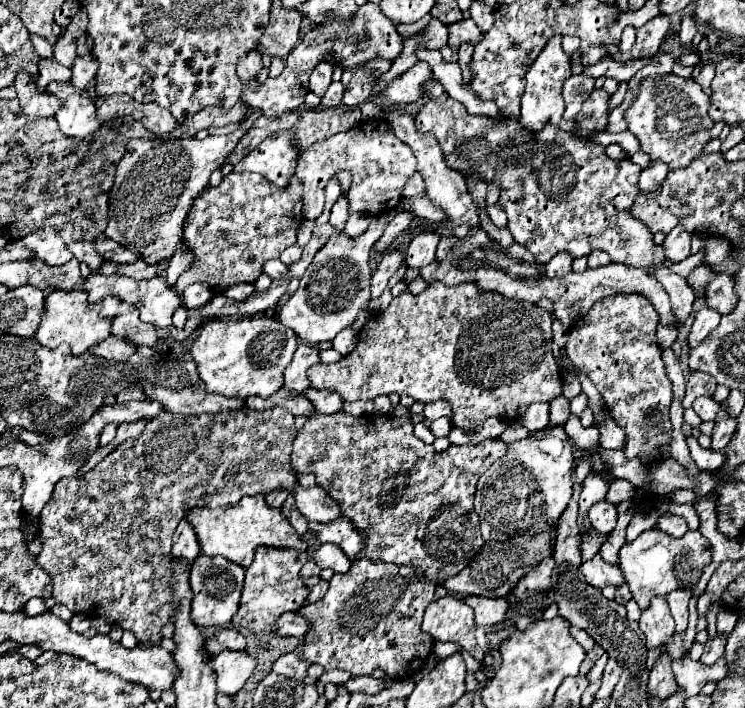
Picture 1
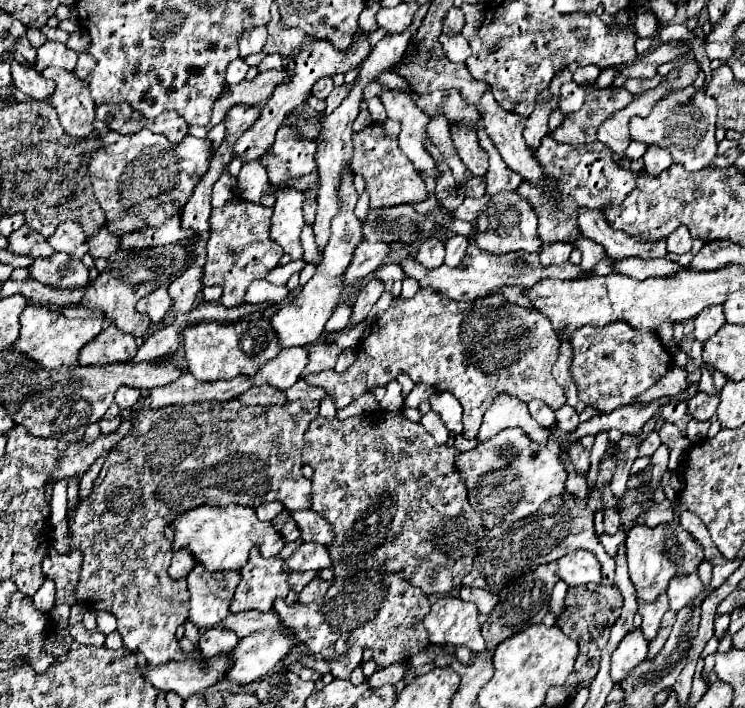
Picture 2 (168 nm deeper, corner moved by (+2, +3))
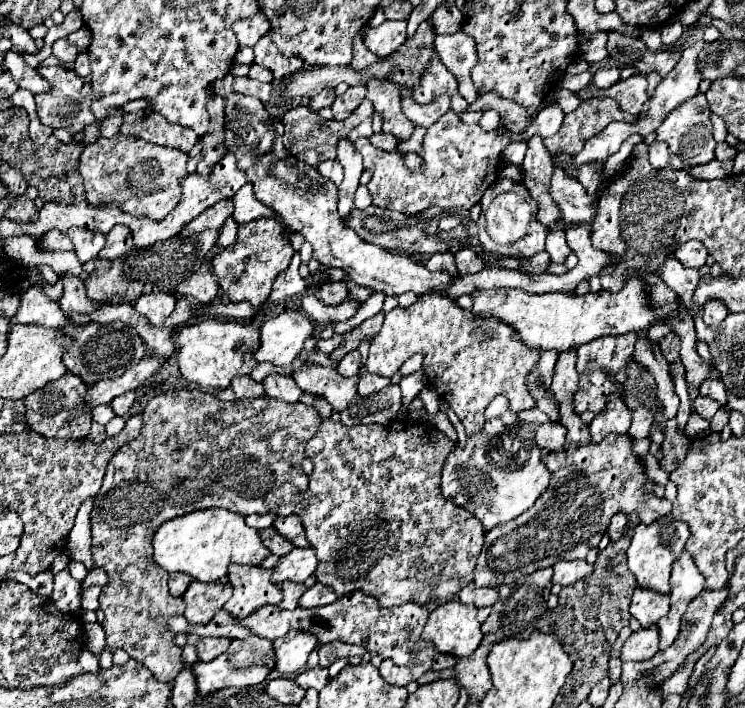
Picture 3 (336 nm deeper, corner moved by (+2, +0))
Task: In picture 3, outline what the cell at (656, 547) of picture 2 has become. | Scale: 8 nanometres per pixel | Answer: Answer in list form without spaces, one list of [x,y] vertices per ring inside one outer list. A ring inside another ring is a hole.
[[[666,514],[664,518],[658,518],[652,524],[638,524],[628,548],[628,568],[636,576],[638,586],[650,588],[662,594],[670,594],[670,566],[680,554],[684,552],[684,544],[690,536],[688,524],[682,520],[676,520],[672,514]],[[662,526],[664,526],[664,544],[662,544]]]

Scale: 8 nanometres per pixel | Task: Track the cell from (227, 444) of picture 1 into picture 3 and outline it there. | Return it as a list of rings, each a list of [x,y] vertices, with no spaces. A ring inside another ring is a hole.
[[[178,388],[178,390],[168,390],[160,396],[154,396],[148,404],[146,404],[146,410],[142,414],[144,418],[144,426],[142,426],[142,432],[136,440],[124,444],[116,454],[114,458],[110,460],[108,464],[108,470],[106,470],[106,476],[104,476],[104,482],[102,482],[102,488],[100,488],[100,494],[94,498],[94,510],[92,510],[92,556],[94,556],[94,562],[96,566],[102,566],[106,568],[108,572],[108,586],[104,586],[102,594],[100,594],[100,608],[104,610],[104,622],[102,622],[102,628],[106,632],[106,646],[114,652],[116,648],[122,648],[124,652],[130,654],[132,660],[136,662],[142,662],[150,672],[154,672],[154,676],[160,680],[160,682],[170,682],[176,678],[176,674],[180,674],[180,670],[184,668],[182,664],[182,648],[178,648],[174,644],[174,632],[170,632],[166,628],[166,620],[174,614],[182,614],[184,612],[184,600],[182,598],[174,598],[170,596],[168,592],[168,572],[164,572],[160,566],[156,566],[152,562],[152,534],[158,530],[160,524],[164,524],[166,520],[172,520],[176,516],[184,516],[188,512],[194,512],[194,510],[204,510],[204,508],[226,508],[230,512],[238,512],[242,516],[248,516],[248,514],[276,514],[276,516],[288,516],[294,512],[296,504],[304,498],[304,492],[306,492],[306,486],[308,486],[308,476],[304,474],[302,470],[302,460],[304,460],[304,446],[306,442],[316,434],[322,418],[318,414],[316,408],[312,406],[306,406],[306,404],[286,404],[286,402],[280,402],[276,398],[236,398],[236,400],[230,400],[230,402],[224,402],[224,400],[218,400],[214,398],[214,394],[210,392],[204,392],[204,390],[188,390],[188,388]]]

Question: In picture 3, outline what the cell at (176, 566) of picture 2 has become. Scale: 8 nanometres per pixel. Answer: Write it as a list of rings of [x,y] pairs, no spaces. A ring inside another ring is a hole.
[[[170,574],[170,580],[168,580],[168,588],[170,588],[170,594],[172,596],[182,596],[186,592],[186,588],[190,586],[192,578],[188,574]]]

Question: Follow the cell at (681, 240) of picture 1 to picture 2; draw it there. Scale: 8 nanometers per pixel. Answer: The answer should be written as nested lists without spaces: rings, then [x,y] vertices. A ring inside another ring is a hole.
[[[678,227],[666,237],[666,247],[670,253],[676,253],[676,255],[688,253],[692,249],[692,235],[688,233],[686,227]]]

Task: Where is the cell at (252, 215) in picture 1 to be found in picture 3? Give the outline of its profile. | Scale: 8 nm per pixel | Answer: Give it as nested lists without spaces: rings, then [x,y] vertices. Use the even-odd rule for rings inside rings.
[[[258,218],[238,226],[238,242],[226,248],[212,260],[212,272],[218,278],[218,284],[224,294],[228,294],[230,302],[250,302],[252,306],[260,306],[266,302],[274,278],[288,268],[294,250],[280,222],[270,218]]]

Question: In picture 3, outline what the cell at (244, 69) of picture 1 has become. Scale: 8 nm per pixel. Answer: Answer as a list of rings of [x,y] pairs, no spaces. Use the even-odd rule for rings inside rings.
[[[256,14],[252,18],[236,20],[232,30],[238,36],[240,46],[254,46],[270,30],[270,22],[262,14]]]

